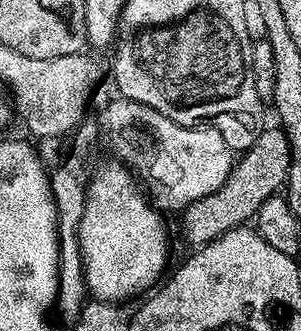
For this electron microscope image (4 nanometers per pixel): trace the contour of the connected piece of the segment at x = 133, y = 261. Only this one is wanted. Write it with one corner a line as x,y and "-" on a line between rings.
114,162
115,163
105,164
104,167
96,173
96,175
95,172
93,175
93,215
95,211
95,219
88,218
85,223
85,242
82,244
83,272
85,273
85,281
87,282
88,292
90,292
94,298
105,301
106,303
122,304
124,301
127,301
123,299
131,299
134,297
134,295
140,294
139,296
142,296
144,293
150,292
152,288
154,288
156,284
158,284
160,280
164,278
163,270
166,269
167,258
169,258
171,255
171,243
169,240
167,240
167,223
165,220
163,220
166,218
164,218
164,216
155,207
151,206
148,196
141,190
140,184
136,182
136,180
136,184
133,180
131,180
131,178
133,178
132,172
128,170
128,168
124,166
122,162

